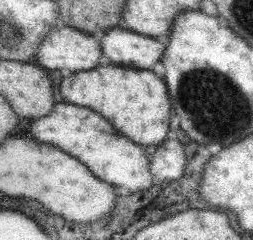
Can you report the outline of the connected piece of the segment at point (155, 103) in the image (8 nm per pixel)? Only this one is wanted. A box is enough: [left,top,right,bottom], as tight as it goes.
[59,65,170,146]

